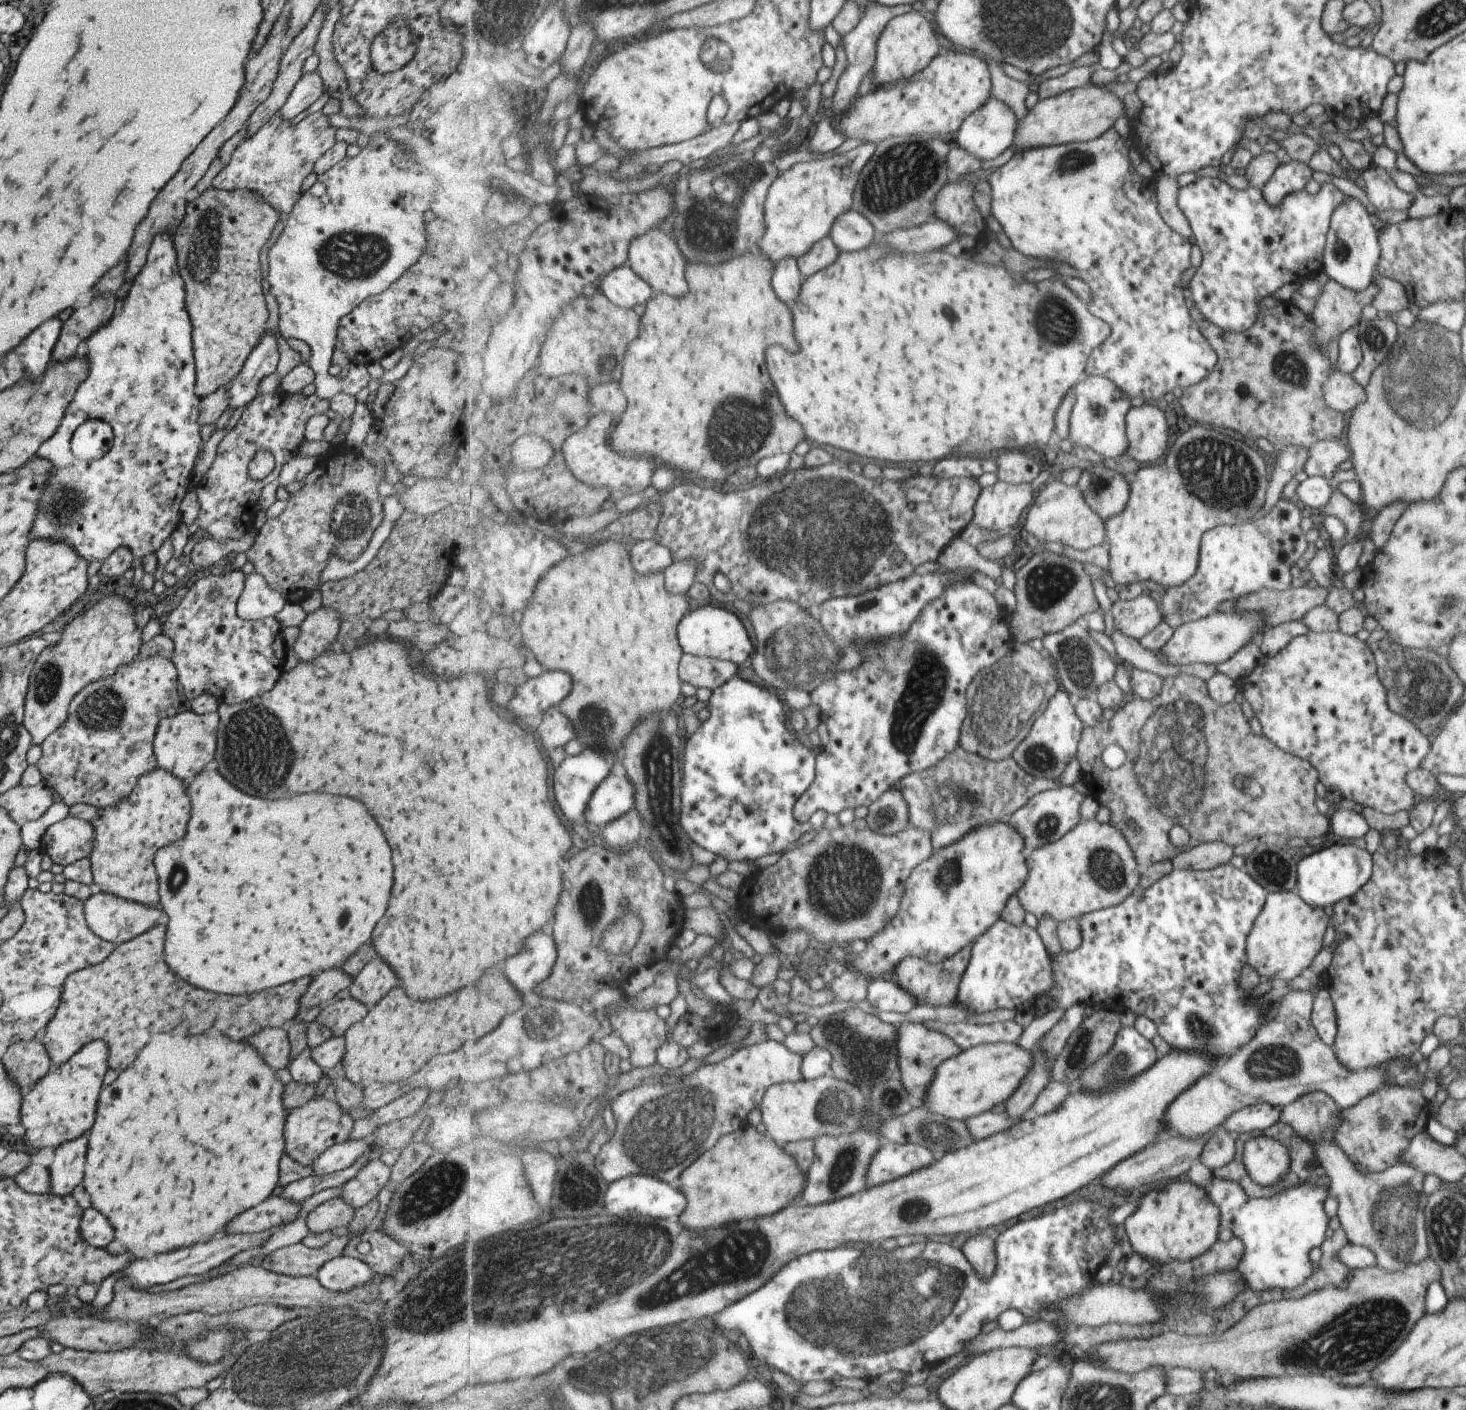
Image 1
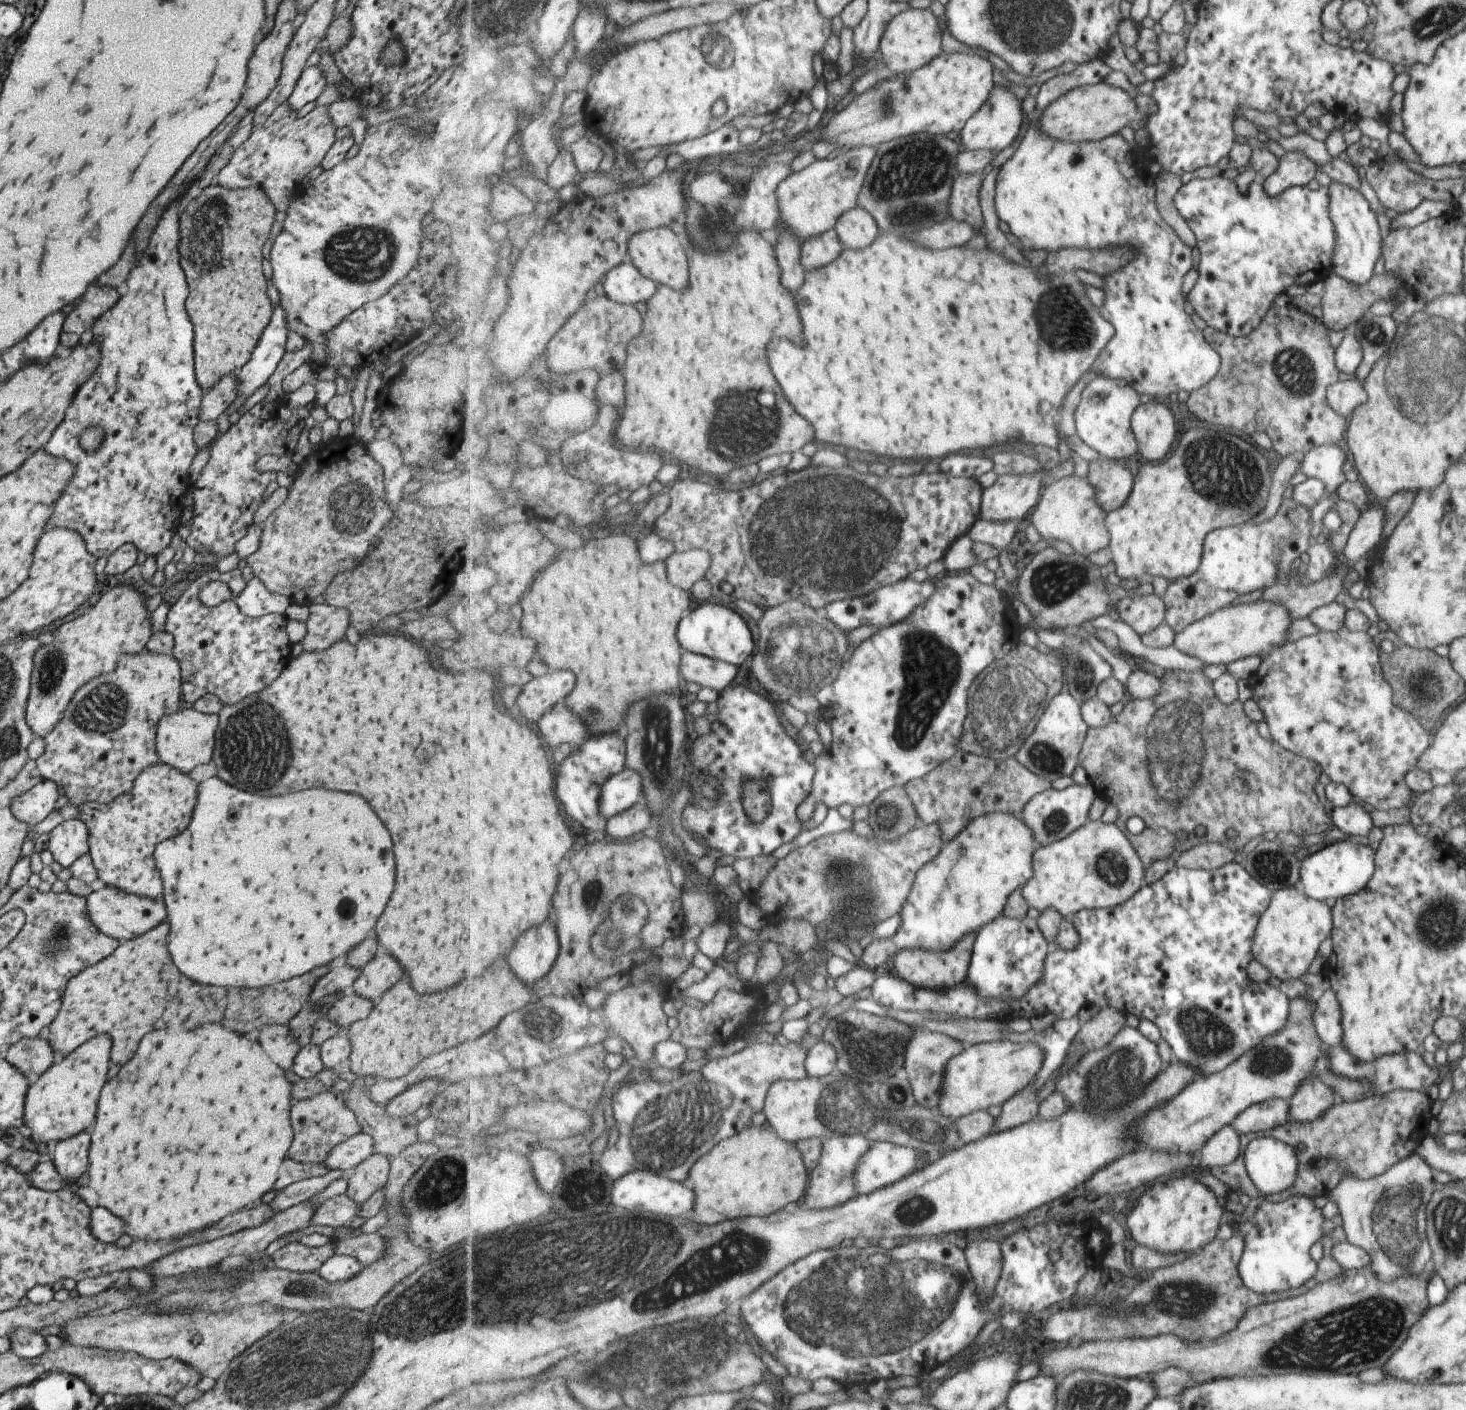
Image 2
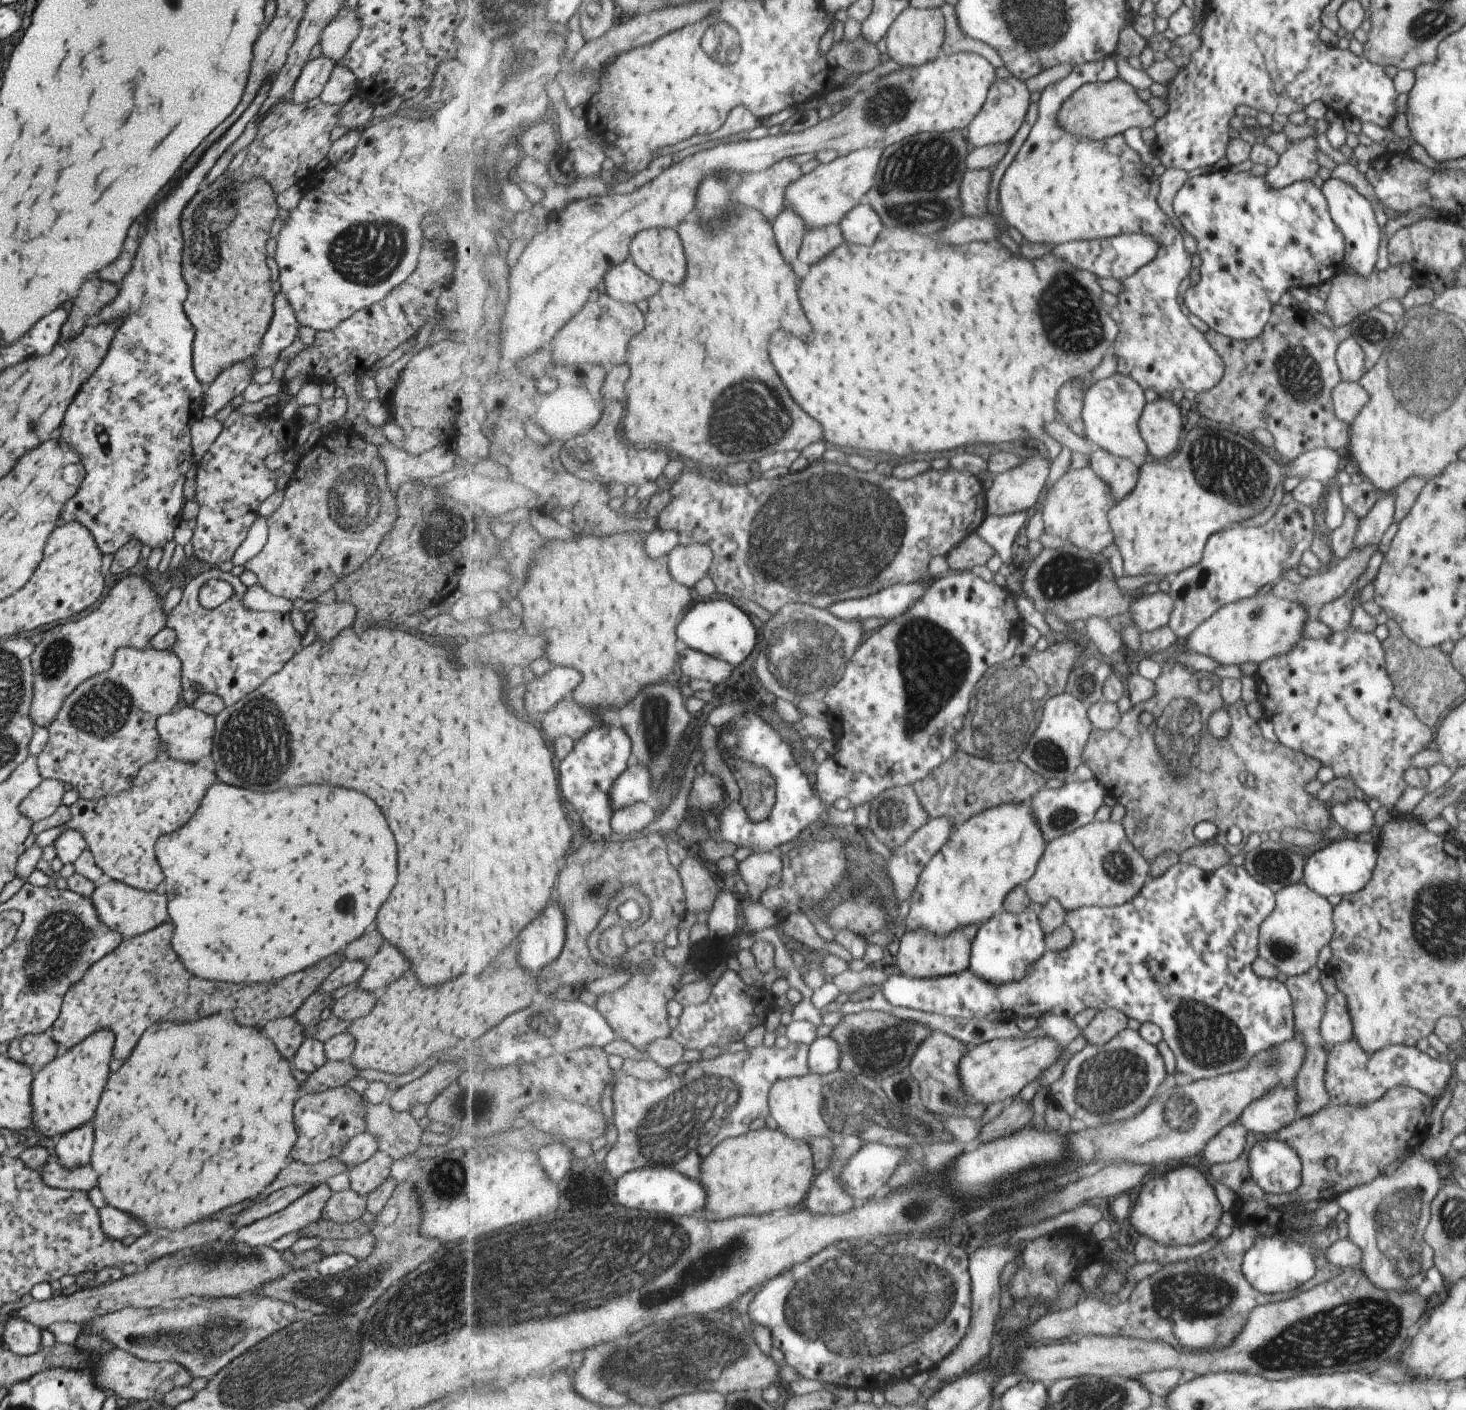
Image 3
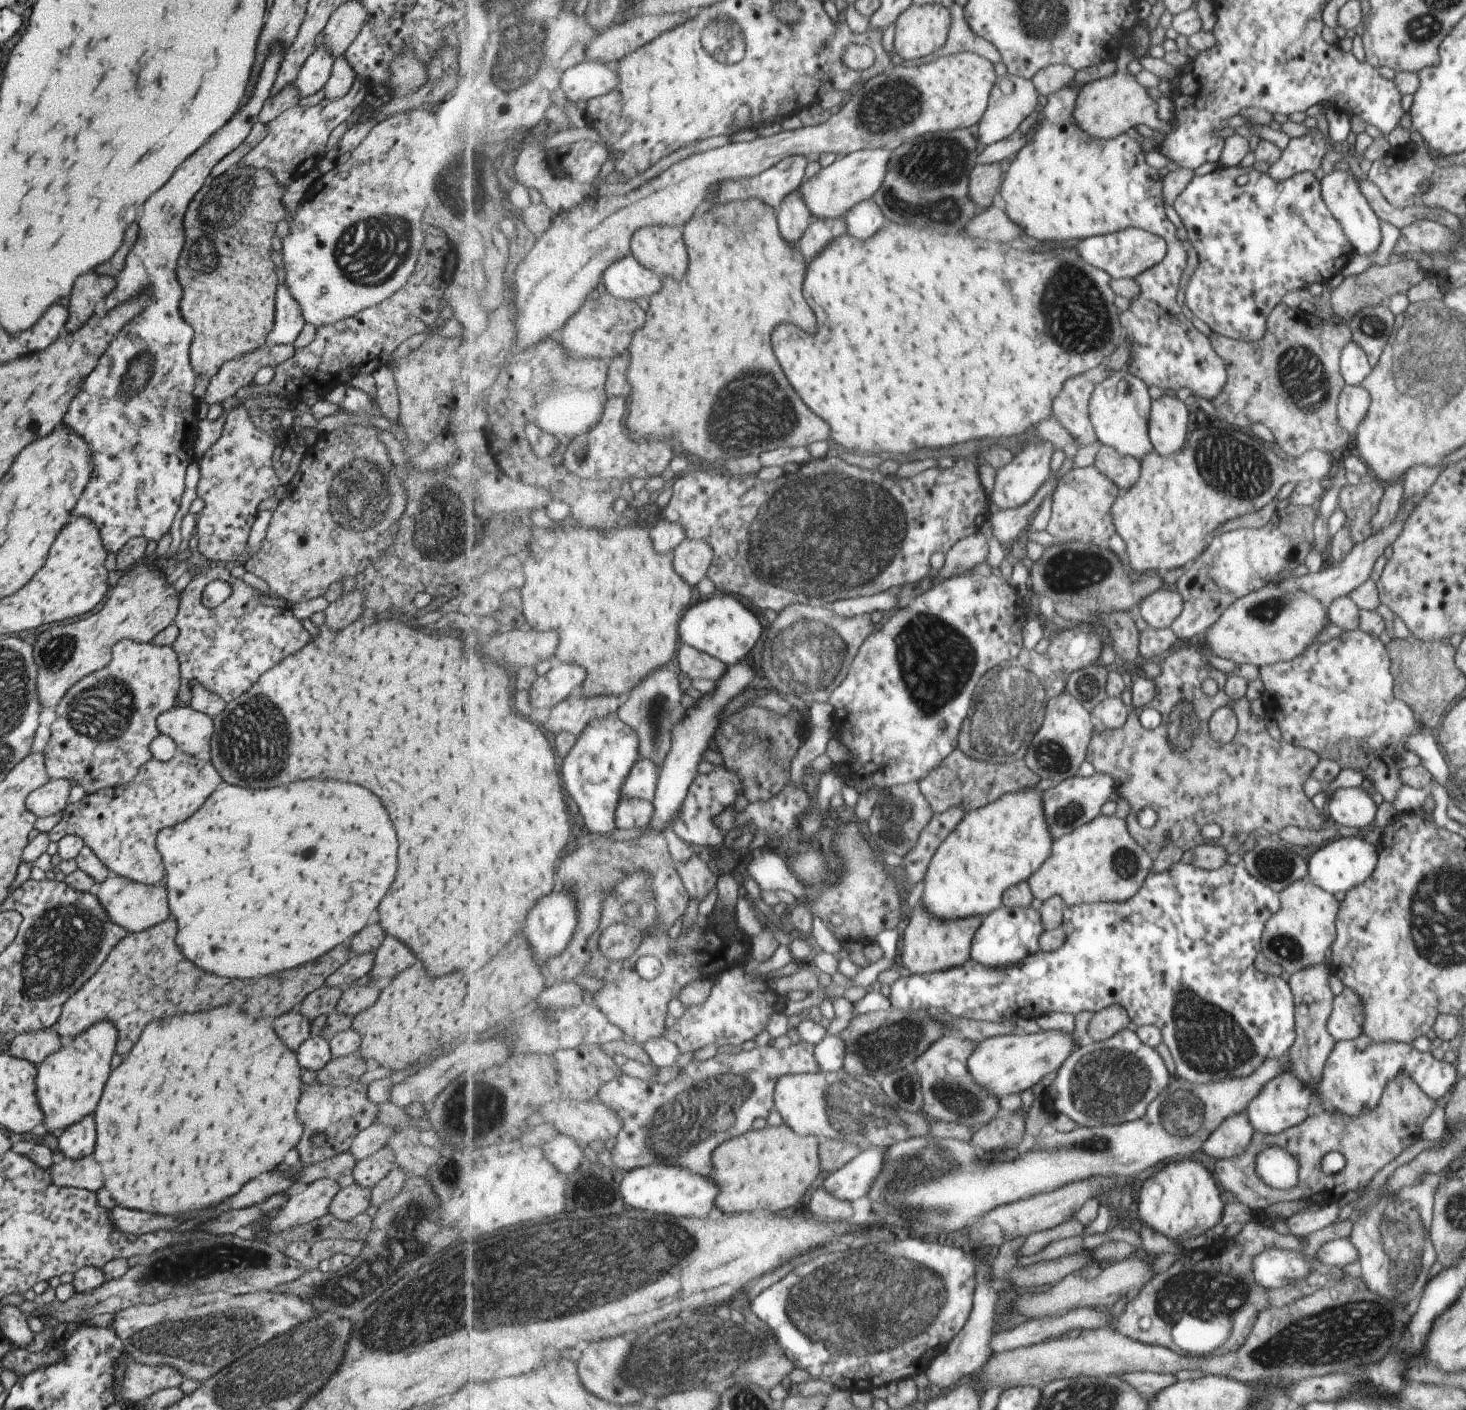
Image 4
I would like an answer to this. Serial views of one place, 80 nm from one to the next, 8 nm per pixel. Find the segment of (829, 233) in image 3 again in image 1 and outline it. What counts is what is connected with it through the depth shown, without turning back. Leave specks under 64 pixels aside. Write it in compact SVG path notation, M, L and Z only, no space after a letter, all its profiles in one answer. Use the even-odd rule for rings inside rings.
M831 235L823 238L817 245L809 250L808 254L798 258L799 270L804 279L814 276L817 272L824 270L834 264L841 252L833 242Z

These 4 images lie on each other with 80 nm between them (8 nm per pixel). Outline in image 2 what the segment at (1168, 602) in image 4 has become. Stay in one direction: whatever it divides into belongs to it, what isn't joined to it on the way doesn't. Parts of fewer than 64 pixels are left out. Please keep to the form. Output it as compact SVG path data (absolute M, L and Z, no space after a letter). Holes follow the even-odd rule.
M1154 593L1125 597L1117 601L1121 621L1128 624L1139 636L1156 629L1164 620L1165 610L1163 598Z

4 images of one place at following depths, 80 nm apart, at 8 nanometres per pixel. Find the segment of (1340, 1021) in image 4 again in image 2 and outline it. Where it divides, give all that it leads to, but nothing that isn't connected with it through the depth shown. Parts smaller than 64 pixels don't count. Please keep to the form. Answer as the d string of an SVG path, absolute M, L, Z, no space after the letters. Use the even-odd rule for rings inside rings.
M1332 990L1323 992L1313 1008L1312 1025L1319 1042L1327 1048L1341 1044L1341 1012L1335 993Z

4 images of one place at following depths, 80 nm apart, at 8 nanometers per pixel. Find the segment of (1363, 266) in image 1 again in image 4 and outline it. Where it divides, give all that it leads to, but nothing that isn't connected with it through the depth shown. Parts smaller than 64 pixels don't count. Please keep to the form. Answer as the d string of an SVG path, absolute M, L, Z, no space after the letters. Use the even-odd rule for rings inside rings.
M1332 170L1321 178L1321 198L1332 214L1333 218L1340 223L1340 227L1351 243L1353 253L1369 254L1379 244L1379 220L1369 208L1369 203L1361 196L1361 191L1355 178L1345 170Z

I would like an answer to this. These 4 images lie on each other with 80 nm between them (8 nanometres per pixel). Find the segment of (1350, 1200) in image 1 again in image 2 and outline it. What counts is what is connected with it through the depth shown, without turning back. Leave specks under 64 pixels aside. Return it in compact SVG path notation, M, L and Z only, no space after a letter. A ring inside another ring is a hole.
M1307 1078L1290 1098L1287 1116L1291 1121L1309 1124L1325 1110L1329 1110L1336 1101L1331 1090L1323 1082L1319 1082L1319 1078ZM1411 1152L1409 1157L1374 1178L1343 1176L1326 1196L1337 1205L1346 1240L1367 1251L1368 1268L1377 1278L1389 1282L1399 1276L1417 1276L1430 1267L1431 1250L1425 1235L1424 1211L1436 1187L1431 1168L1421 1156Z

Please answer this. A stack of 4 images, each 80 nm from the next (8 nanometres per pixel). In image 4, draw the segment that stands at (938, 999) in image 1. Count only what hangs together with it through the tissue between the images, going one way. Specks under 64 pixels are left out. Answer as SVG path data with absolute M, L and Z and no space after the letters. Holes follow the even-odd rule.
M921 902L908 914L909 922L904 928L903 949L899 964L911 974L927 974L963 966L972 958L972 942L986 917L975 915L960 919L940 919L928 911Z

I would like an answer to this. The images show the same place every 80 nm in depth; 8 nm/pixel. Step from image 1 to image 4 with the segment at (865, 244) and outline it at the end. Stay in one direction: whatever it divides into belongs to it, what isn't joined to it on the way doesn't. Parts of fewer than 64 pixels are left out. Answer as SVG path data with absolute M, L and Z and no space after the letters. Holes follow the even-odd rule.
M874 198L856 204L845 214L845 217L848 232L855 238L862 238L863 240L876 235L888 221L886 214Z

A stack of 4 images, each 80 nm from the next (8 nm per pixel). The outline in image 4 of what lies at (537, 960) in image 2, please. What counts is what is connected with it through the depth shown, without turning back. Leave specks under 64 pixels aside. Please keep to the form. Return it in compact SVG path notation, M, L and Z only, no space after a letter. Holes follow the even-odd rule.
M560 887L553 894L549 894L549 898L541 898L541 902L537 902L537 908L533 912L529 912L527 922L529 922L529 926L527 926L525 934L529 934L529 940L533 942L534 957L538 963L543 964L551 957L559 956L572 941L577 925L580 924L578 900L573 898L570 891Z

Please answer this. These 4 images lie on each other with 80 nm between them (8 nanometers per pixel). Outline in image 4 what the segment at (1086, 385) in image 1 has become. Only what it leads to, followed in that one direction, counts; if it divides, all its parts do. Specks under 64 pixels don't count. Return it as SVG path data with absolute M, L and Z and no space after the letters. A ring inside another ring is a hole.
M1125 366L1121 372L1117 371L1113 376L1097 385L1090 402L1090 417L1097 431L1099 442L1116 448L1121 454L1133 458L1144 458L1145 453L1151 453L1152 443L1148 437L1151 400L1147 395L1148 386L1136 375L1130 373Z

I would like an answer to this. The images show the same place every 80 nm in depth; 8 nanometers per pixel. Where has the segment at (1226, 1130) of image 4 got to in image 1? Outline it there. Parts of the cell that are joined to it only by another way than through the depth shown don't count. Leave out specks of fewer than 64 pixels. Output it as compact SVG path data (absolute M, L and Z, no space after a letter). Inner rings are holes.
M1217 1128L1206 1140L1197 1162L1209 1171L1231 1162L1234 1155L1234 1136L1223 1128Z

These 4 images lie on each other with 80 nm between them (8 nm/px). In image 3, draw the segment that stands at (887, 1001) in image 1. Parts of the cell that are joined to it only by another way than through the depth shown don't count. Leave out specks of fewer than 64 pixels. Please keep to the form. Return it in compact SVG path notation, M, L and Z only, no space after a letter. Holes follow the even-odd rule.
M1177 862L1170 866L1161 876L1151 877L1144 882L1140 892L1124 905L1116 907L1088 907L1066 911L1066 923L1073 929L1074 941L1068 947L1060 951L1049 951L1040 958L1031 968L1031 973L1023 977L1020 981L1011 981L1004 985L996 985L991 981L977 976L970 968L963 973L949 975L947 977L937 977L920 979L905 974L891 975L887 982L882 984L884 997L894 1007L911 1007L912 1009L923 1011L924 1013L937 1013L948 1015L949 1017L978 1018L995 1021L1013 1021L1017 1016L1021 1018L1040 1019L1044 1014L1055 1013L1057 1015L1068 1015L1075 1018L1081 1010L1085 1008L1096 1008L1098 1011L1116 1008L1124 1012L1129 1018L1137 1022L1152 1022L1160 1028L1162 1041L1173 1053L1174 1060L1171 1064L1172 1071L1181 1073L1191 1080L1208 1079L1214 1076L1232 1073L1245 1068L1257 1053L1264 1052L1271 1046L1280 1045L1282 1042L1291 1039L1293 1034L1293 1016L1291 1016L1291 1000L1289 993L1283 983L1273 979L1273 984L1269 984L1264 978L1257 977L1251 971L1251 962L1257 956L1257 928L1265 917L1275 908L1275 893L1269 890L1264 883L1257 882L1245 870L1244 866L1234 866L1230 863L1220 866L1219 869L1210 871L1201 870L1200 867L1191 866Z

